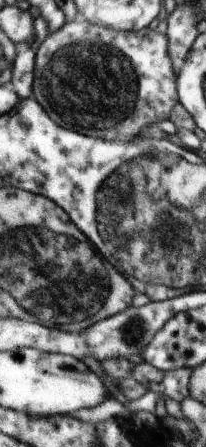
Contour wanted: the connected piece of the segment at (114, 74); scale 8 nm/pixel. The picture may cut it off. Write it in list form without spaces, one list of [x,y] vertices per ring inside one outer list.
[[[67,21],[59,29],[47,34],[34,52],[32,97],[38,100],[46,114],[59,127],[124,142],[137,136],[141,127],[147,127],[171,115],[178,98],[173,70],[168,41],[155,27],[126,32],[89,24],[87,21]]]

